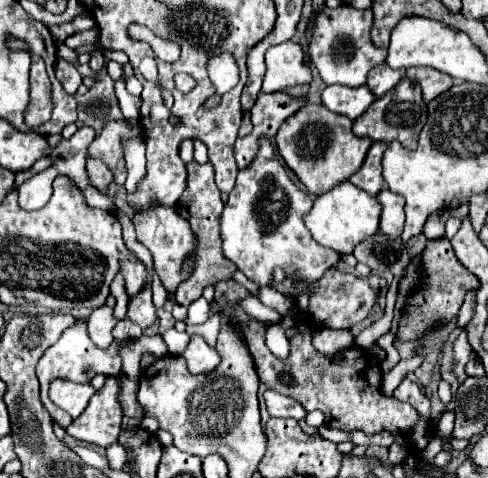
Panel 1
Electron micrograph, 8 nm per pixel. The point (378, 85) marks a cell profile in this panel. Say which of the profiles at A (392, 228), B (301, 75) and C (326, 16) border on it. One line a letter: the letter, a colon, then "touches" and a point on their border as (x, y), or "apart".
A: apart
B: apart
C: touches (371, 69)

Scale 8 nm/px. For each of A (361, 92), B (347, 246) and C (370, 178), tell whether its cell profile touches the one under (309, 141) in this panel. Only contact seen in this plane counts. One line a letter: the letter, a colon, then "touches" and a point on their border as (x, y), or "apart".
A: touches (336, 111)
B: touches (332, 189)
C: touches (363, 161)

